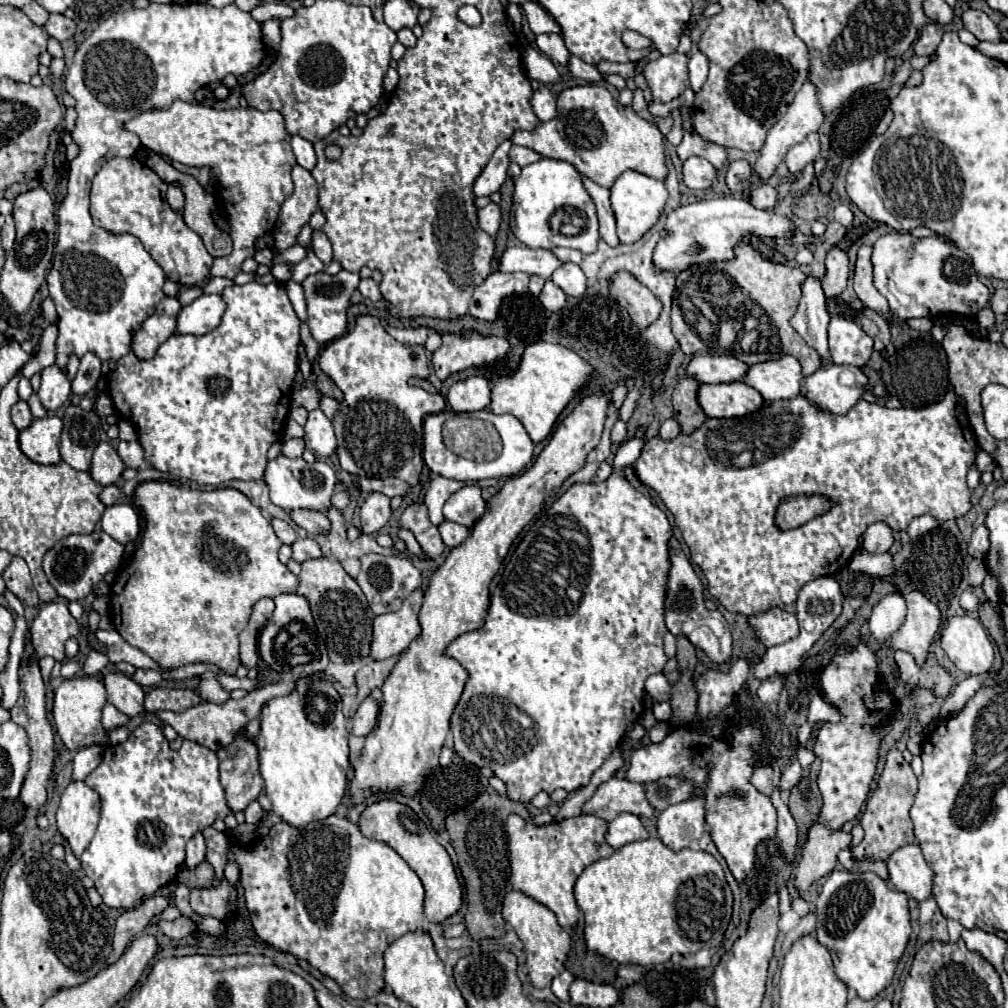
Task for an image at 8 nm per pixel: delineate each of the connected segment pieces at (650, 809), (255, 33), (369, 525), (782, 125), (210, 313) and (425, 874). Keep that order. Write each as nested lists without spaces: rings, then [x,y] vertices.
[[[610,778],[600,784],[596,794],[582,806],[582,814],[592,814],[604,820],[612,820],[622,812],[630,812],[642,818],[654,816],[654,806],[646,798],[646,788],[640,782]]]
[[[190,2],[190,4],[150,4],[148,8],[132,8],[132,10],[122,10],[122,12],[116,12],[112,14],[108,20],[104,20],[82,44],[80,48],[76,50],[76,56],[74,56],[74,62],[66,74],[66,90],[68,94],[72,94],[76,98],[76,112],[78,112],[78,120],[76,120],[76,128],[72,132],[72,138],[74,142],[78,144],[80,152],[78,156],[70,162],[70,176],[68,176],[68,194],[64,198],[64,202],[60,204],[60,210],[58,210],[58,244],[56,244],[56,252],[54,252],[54,260],[52,260],[52,268],[48,272],[48,288],[50,288],[50,298],[54,300],[56,304],[56,310],[58,310],[58,340],[56,340],[56,346],[58,346],[58,354],[56,354],[56,366],[60,366],[66,374],[66,364],[68,364],[68,356],[70,354],[78,354],[78,356],[84,356],[86,352],[94,352],[102,362],[104,360],[120,360],[124,354],[130,352],[130,342],[132,342],[132,334],[136,330],[142,328],[144,320],[148,316],[152,316],[156,312],[156,306],[158,302],[164,298],[164,292],[162,292],[162,286],[166,282],[166,276],[164,276],[164,270],[158,266],[158,262],[144,250],[142,242],[132,236],[132,234],[112,234],[100,226],[96,226],[92,222],[92,216],[88,212],[88,194],[90,194],[90,184],[92,184],[92,178],[96,176],[96,172],[100,170],[100,166],[110,160],[110,158],[116,158],[116,156],[134,156],[140,148],[140,140],[136,138],[136,134],[132,132],[126,132],[124,130],[124,122],[128,122],[130,118],[134,118],[136,114],[142,114],[144,110],[166,110],[174,100],[184,100],[184,102],[194,102],[194,92],[214,80],[224,80],[226,74],[234,74],[234,76],[240,76],[240,74],[246,74],[250,70],[254,70],[264,58],[264,44],[262,44],[262,32],[260,32],[260,24],[244,10],[240,10],[236,4],[228,4],[224,8],[214,8],[212,4],[208,2]]]
[[[372,492],[366,496],[362,508],[360,508],[360,522],[362,522],[362,532],[372,534],[378,532],[388,520],[390,520],[390,498],[380,492]]]
[[[806,82],[806,84],[800,88],[800,92],[796,94],[794,102],[788,106],[788,112],[776,122],[776,126],[772,126],[772,128],[768,130],[766,142],[764,142],[762,150],[758,152],[758,160],[754,162],[754,172],[756,172],[756,176],[758,176],[762,182],[768,180],[768,178],[776,172],[776,168],[784,162],[786,150],[790,150],[794,144],[804,142],[804,138],[806,138],[808,134],[818,132],[818,128],[820,128],[822,122],[824,122],[824,112],[820,110],[818,100],[816,100],[816,88],[814,88],[814,84]]]
[[[202,294],[178,314],[178,334],[206,334],[220,324],[226,306],[220,294]]]
[[[380,800],[372,806],[368,806],[360,818],[360,832],[370,838],[388,844],[394,848],[402,860],[418,874],[418,878],[424,884],[426,900],[424,900],[424,914],[430,922],[440,924],[452,914],[456,914],[462,906],[462,886],[458,882],[454,864],[442,844],[434,840],[430,830],[424,826],[424,822],[404,804],[394,800]]]

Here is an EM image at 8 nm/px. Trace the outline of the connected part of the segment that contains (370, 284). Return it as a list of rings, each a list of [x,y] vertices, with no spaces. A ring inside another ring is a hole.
[[[366,278],[366,280],[362,280],[362,282],[360,282],[360,286],[358,286],[358,290],[362,292],[362,296],[364,296],[364,298],[368,298],[368,300],[372,300],[372,302],[376,302],[376,300],[382,300],[380,288],[378,288],[378,284],[376,284],[372,278]]]

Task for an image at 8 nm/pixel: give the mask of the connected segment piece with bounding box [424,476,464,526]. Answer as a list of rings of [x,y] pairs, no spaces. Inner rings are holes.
[[[434,476],[428,484],[426,496],[424,496],[424,504],[428,508],[430,514],[430,522],[434,526],[440,526],[440,522],[444,522],[442,516],[442,506],[448,500],[450,494],[454,494],[456,490],[460,490],[464,486],[464,482],[460,480],[452,480],[452,478],[444,478],[444,476]]]

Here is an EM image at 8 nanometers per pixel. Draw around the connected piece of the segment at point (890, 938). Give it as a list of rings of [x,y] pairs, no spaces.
[[[832,872],[816,900],[816,940],[828,948],[836,976],[862,1000],[872,1000],[886,990],[894,978],[896,966],[910,940],[908,896],[888,888],[888,884],[872,874]]]

